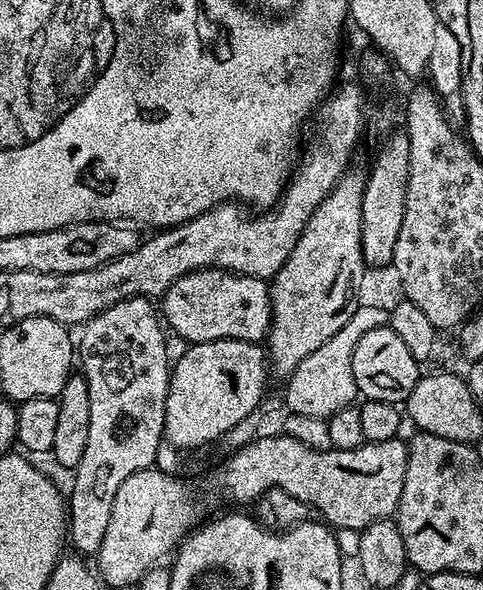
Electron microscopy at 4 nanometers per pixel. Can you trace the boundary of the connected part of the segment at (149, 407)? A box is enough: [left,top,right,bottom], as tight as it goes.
[67,296,170,558]

